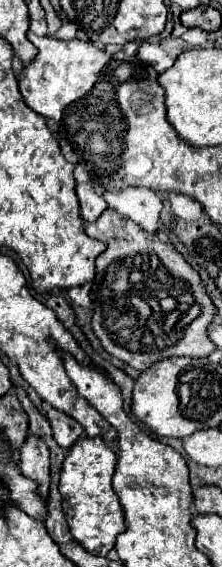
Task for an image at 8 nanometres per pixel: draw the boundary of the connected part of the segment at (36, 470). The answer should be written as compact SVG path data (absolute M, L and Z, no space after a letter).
M33 434L27 436L27 442L19 450L19 470L25 478L35 480L37 494L49 500L49 448Z

